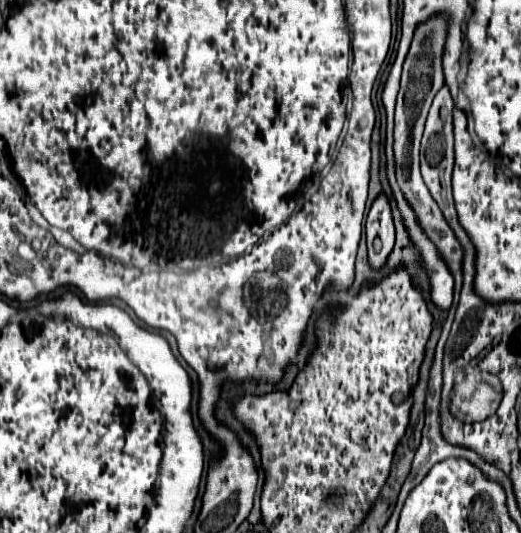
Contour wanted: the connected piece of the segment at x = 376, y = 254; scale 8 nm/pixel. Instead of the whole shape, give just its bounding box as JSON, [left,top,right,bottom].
[365,195,395,269]

